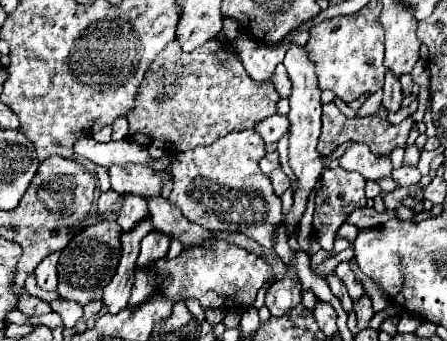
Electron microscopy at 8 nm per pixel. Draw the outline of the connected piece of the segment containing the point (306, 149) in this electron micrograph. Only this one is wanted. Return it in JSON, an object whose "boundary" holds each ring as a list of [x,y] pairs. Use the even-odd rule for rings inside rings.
{"boundary":[[[291,46],[285,54],[285,68],[289,72],[289,78],[293,82],[293,92],[291,92],[291,112],[289,112],[289,168],[295,174],[297,180],[297,188],[293,192],[293,206],[285,218],[285,228],[287,228],[287,236],[293,236],[293,232],[297,230],[301,216],[305,212],[307,200],[313,192],[313,188],[317,186],[321,172],[323,172],[323,156],[317,152],[317,138],[319,138],[319,130],[321,130],[321,90],[317,88],[317,74],[315,74],[315,66],[311,64],[311,60],[307,60],[307,52],[303,46]]]}

